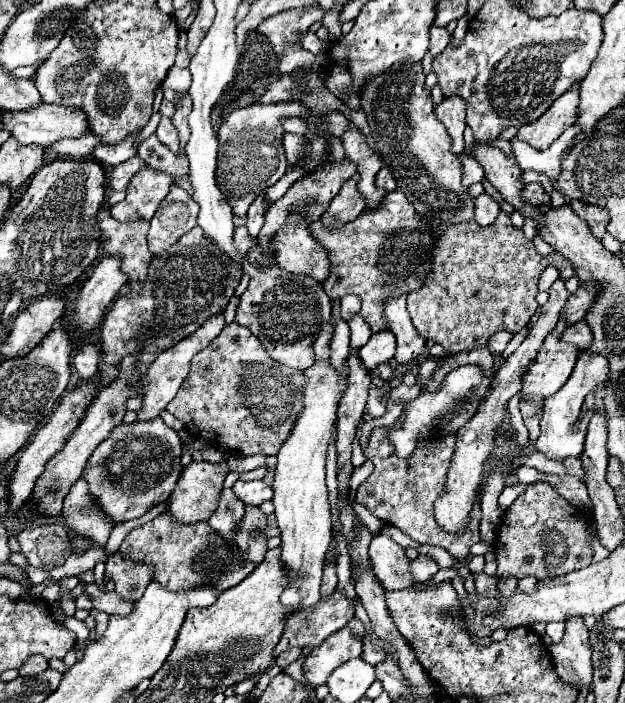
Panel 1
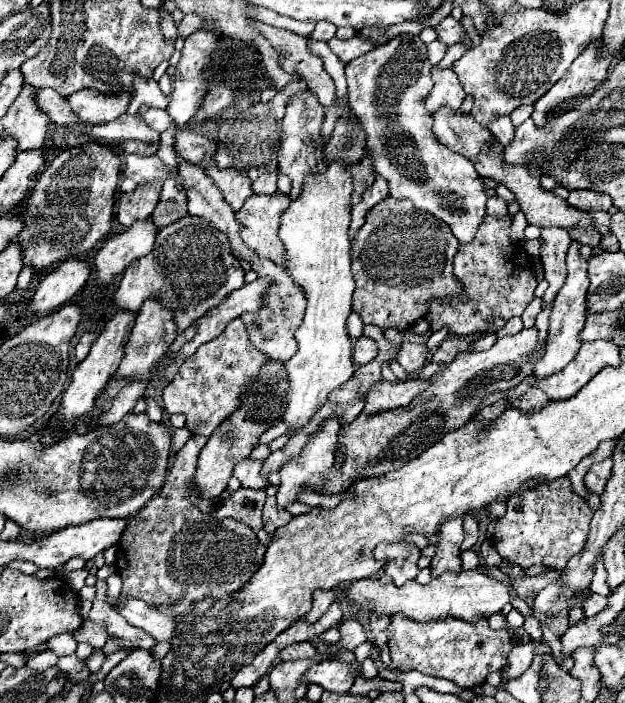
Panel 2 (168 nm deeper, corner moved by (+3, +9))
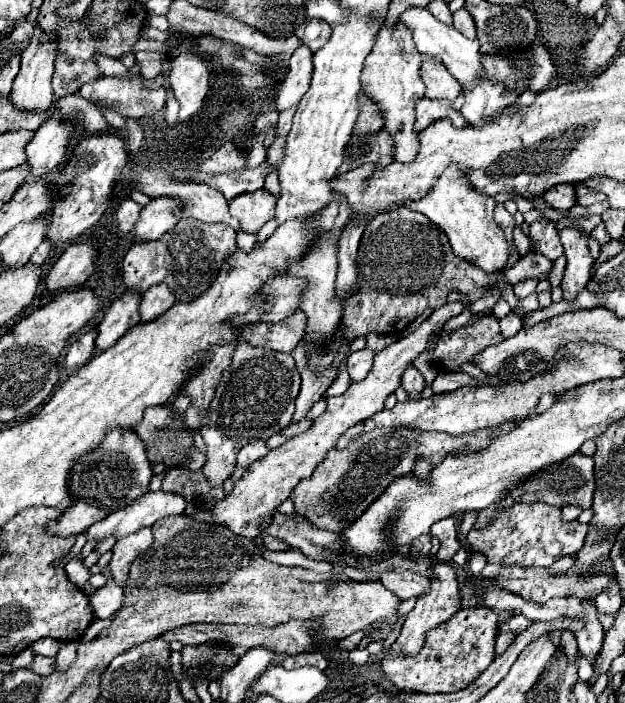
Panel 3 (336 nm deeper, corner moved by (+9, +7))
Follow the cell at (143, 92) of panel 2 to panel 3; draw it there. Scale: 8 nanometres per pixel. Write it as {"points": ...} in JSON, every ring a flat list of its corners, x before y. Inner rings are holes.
{"points":[[95,55,93,59,95,59,95,65,99,67,101,73,111,75,111,77,127,77,127,67,119,59,113,59,107,55]]}

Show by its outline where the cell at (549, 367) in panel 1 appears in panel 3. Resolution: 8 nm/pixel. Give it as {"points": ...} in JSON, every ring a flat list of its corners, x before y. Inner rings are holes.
{"points":[[577,225,561,227,559,229,561,243,565,247,565,257,567,257,567,269,561,281,563,297,565,301,573,301,589,283,591,277,591,267,593,267,593,257,589,253,589,235,581,231]]}

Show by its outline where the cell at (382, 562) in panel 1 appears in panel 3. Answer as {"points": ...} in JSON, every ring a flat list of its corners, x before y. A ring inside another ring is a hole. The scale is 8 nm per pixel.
{"points":[[387,571,381,575,381,583,389,591,393,591,401,601,411,599,411,597,417,599,423,593,427,593,427,589,429,589,429,579,423,575,415,575,411,571,403,571,403,573]]}

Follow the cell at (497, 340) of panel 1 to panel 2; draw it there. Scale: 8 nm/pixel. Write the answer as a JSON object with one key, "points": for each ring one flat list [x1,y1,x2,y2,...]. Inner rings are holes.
{"points":[[513,317,513,319,509,319,509,321,505,323,505,327,501,327,501,331,497,331,497,337,501,339,501,337,507,337,507,335,515,335,515,333,519,333,521,329,523,329,521,317]]}

